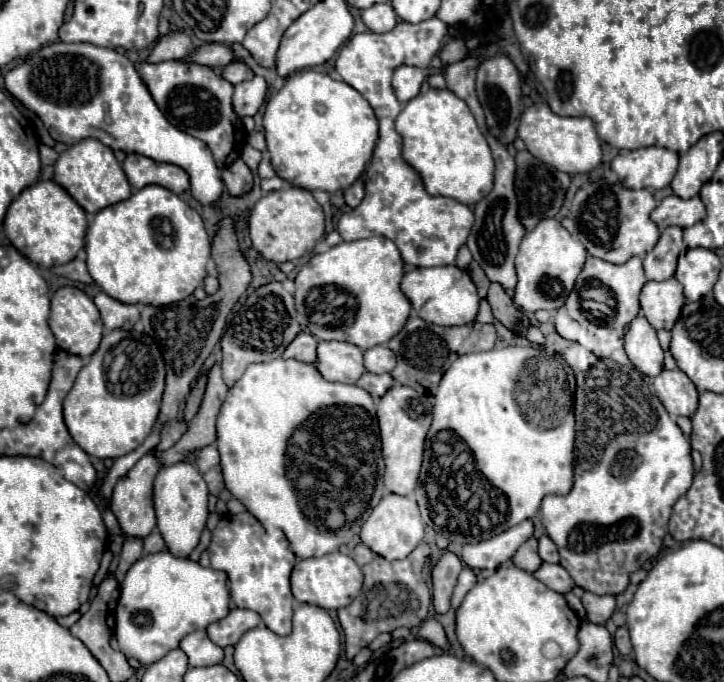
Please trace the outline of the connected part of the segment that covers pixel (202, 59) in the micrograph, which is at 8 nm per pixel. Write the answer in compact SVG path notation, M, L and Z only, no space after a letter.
M204 44L204 46L196 48L196 52L192 52L184 60L192 60L192 62L198 62L198 64L204 64L210 68L224 68L234 58L236 58L234 50L224 44Z

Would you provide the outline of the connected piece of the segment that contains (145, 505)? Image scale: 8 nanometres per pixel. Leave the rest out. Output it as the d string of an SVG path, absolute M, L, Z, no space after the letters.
M144 454L136 466L116 482L112 500L110 500L110 510L114 512L122 534L124 536L134 536L134 538L144 538L156 528L156 516L154 516L154 506L152 506L152 482L154 476L158 474L160 464L152 454Z

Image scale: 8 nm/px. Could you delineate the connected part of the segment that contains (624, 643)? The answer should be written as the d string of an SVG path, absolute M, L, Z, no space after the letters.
M620 626L620 628L616 630L616 634L614 634L614 644L616 644L618 652L624 654L624 656L628 656L628 654L632 652L632 644L630 644L630 636L628 636L628 628L626 628L626 626Z

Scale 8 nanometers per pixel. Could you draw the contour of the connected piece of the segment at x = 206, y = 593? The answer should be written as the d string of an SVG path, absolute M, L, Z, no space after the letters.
M170 552L146 554L132 564L122 586L116 608L116 638L120 652L148 666L178 648L180 640L194 632L206 630L208 624L226 618L230 596L226 574L202 568L188 558L174 558Z

